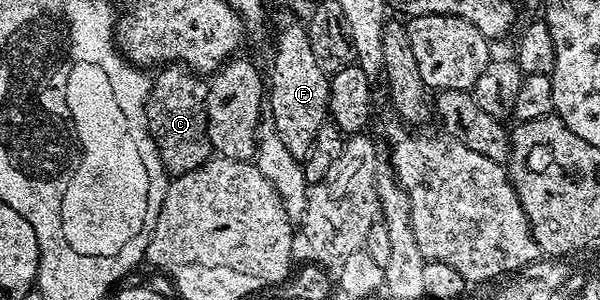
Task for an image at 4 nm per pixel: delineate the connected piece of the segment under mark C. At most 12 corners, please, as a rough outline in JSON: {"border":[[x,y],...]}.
{"border":[[184,64],[152,77],[147,126],[166,173],[210,159],[208,83]]}

